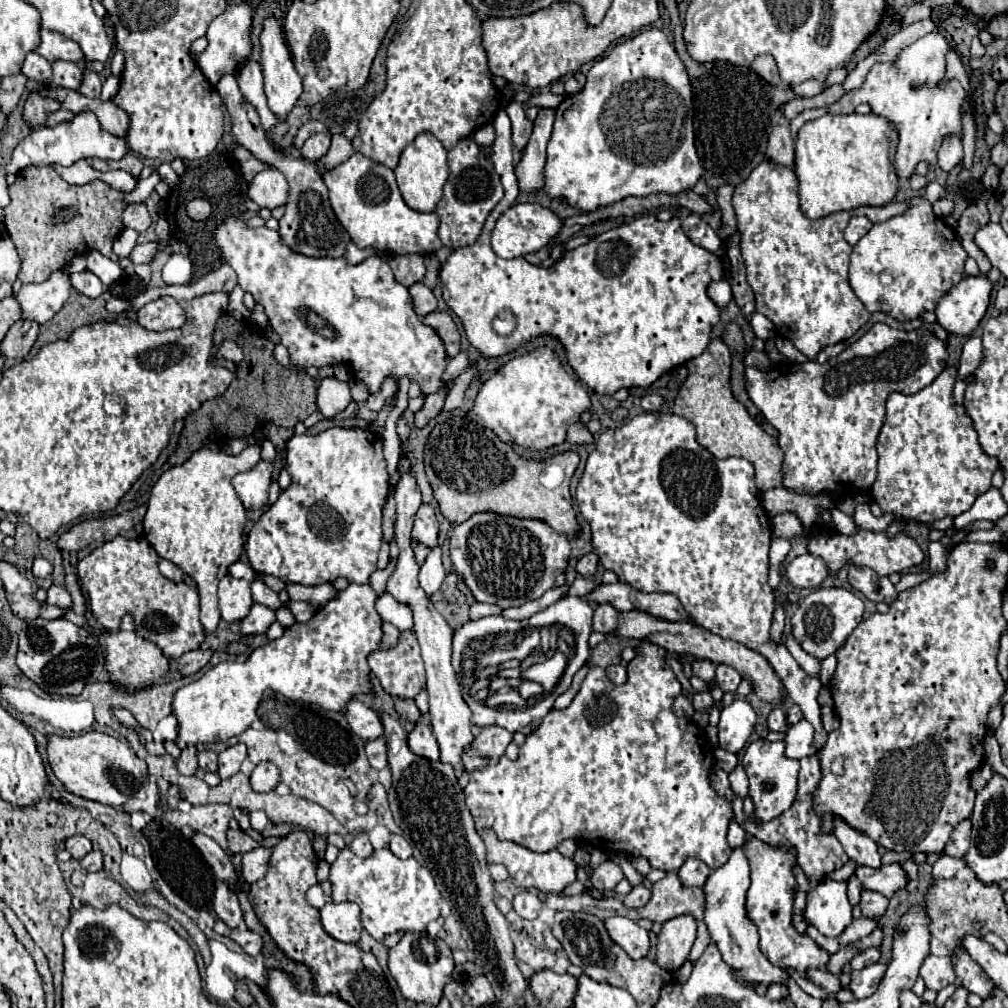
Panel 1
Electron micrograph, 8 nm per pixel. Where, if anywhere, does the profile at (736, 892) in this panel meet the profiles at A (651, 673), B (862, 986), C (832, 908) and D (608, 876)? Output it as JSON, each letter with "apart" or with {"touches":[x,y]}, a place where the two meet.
{"A":{"touches":[725,862]},"B":"apart","C":"apart","D":"apart"}

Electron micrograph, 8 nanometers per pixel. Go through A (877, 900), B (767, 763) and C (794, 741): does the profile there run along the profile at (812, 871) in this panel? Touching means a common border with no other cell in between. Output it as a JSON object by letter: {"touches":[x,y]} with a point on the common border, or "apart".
{"A":"apart","B":{"touches":[789,806]},"C":{"touches":[808,756]}}

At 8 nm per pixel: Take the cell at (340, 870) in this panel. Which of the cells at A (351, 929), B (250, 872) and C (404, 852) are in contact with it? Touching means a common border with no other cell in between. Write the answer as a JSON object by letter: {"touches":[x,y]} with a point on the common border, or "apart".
{"A":{"touches":[352,902]},"B":"apart","C":{"touches":[398,856]}}

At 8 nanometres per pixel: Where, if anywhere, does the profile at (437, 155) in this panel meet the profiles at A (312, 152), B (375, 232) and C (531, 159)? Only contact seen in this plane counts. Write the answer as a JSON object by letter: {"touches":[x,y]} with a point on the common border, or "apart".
{"A":"apart","B":{"touches":[404,199]},"C":"apart"}

